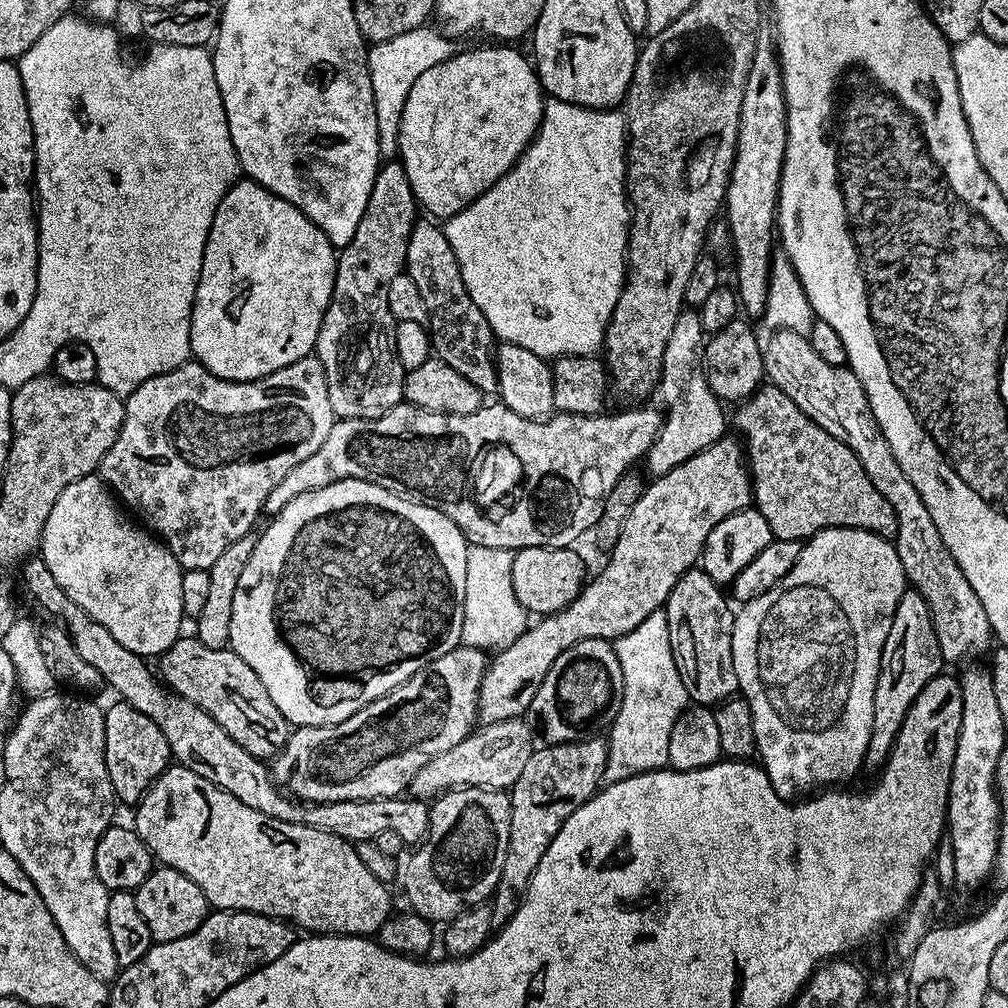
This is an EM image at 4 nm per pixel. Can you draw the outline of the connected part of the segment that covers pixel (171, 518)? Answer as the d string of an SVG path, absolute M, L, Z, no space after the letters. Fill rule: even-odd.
M315 354L306 358L298 358L298 362L290 362L290 366L269 376L264 376L260 380L247 380L246 382L223 380L210 374L210 370L206 370L202 365L189 362L166 374L158 374L154 378L142 382L142 386L135 388L126 397L122 428L114 446L110 446L106 458L102 458L98 475L115 493L119 503L129 513L136 512L135 519L163 541L170 550L170 554L174 554L181 569L207 570L210 566L214 566L214 561L221 556L222 550L226 550L226 546L230 546L230 542L238 542L238 538L247 536L253 531L252 527L255 526L256 519L262 516L264 503L270 490L274 490L274 486L278 486L278 482L282 482L282 478L286 478L286 474L290 474L290 470L294 470L294 466L298 466L298 462L306 462L306 458L310 458L310 454L314 454L314 450L318 450L318 446L322 446L322 442L326 442L326 434L330 434L333 423L334 417L330 406L330 394L326 386L326 374L322 362Z

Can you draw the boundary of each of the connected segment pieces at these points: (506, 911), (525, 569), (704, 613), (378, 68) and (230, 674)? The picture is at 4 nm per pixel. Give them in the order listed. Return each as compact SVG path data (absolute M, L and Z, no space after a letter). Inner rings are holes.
M593 734L582 740L571 740L565 744L548 744L537 747L530 762L518 774L518 782L510 789L510 838L502 874L498 886L490 897L491 926L493 931L504 928L514 916L524 899L543 854L554 842L554 834L562 830L566 818L578 810L590 797L595 796L604 780L604 767L608 761L608 741L603 735Z
M524 546L513 555L512 581L514 596L522 602L524 611L543 618L553 612L561 612L566 605L574 602L586 583L584 560L576 553L575 547L553 548L551 546Z
M693 566L685 576L678 578L662 609L668 619L670 646L682 686L688 691L689 701L697 705L715 706L721 700L735 697L738 692L738 674L734 674L732 653L736 618L729 597L720 592L723 592L721 585L715 584L703 567Z
M432 26L406 30L406 34L398 34L398 38L383 40L380 44L372 44L368 48L368 73L370 86L374 90L374 110L378 114L378 142L381 149L396 148L396 138L400 134L400 115L404 109L406 98L410 94L410 86L430 66L438 66L438 62L446 62L454 55L453 41L443 32Z
M184 634L158 658L158 676L171 691L194 702L238 742L246 752L273 759L288 740L290 725L278 710L258 674L231 647L210 650L195 635Z

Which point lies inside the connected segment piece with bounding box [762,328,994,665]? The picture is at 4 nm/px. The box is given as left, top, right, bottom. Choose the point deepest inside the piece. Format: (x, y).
(834, 397)

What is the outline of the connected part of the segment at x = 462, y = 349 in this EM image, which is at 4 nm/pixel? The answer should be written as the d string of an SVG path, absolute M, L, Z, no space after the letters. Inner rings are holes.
M428 218L417 219L410 230L404 263L406 274L414 278L414 286L418 286L418 294L422 294L422 303L426 306L426 327L435 359L446 362L446 366L458 370L462 378L474 382L480 393L495 393L496 358L492 328L486 322L482 310L478 310L470 298L462 282L458 258L439 223Z

